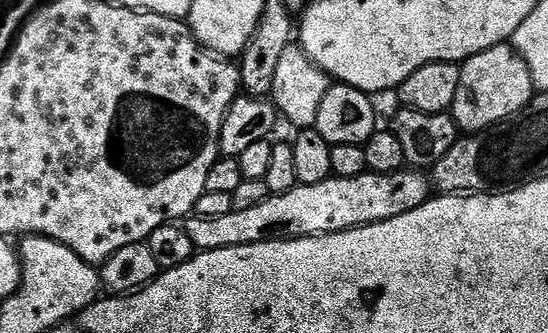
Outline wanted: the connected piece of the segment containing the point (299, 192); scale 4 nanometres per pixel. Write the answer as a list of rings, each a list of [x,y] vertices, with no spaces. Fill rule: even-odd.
[[[404,168],[392,174],[366,173],[352,178],[329,177],[321,180],[321,184],[305,184],[294,186],[284,194],[272,194],[254,208],[230,210],[225,216],[200,218],[191,216],[186,219],[185,229],[189,240],[193,240],[196,251],[220,250],[221,248],[237,248],[245,244],[258,242],[284,242],[286,238],[314,238],[317,234],[336,234],[342,230],[355,230],[359,226],[368,226],[374,222],[384,222],[393,216],[401,216],[405,212],[413,212],[421,204],[432,197],[433,186],[426,173],[415,168]]]

